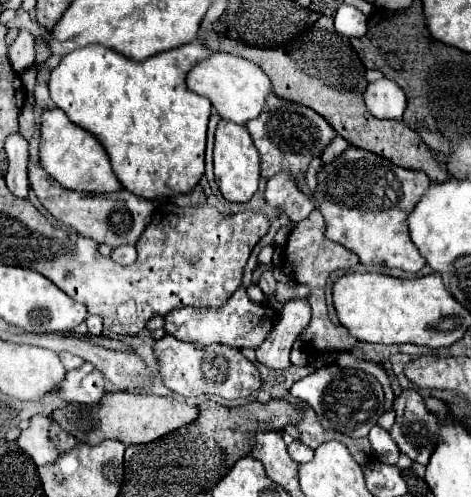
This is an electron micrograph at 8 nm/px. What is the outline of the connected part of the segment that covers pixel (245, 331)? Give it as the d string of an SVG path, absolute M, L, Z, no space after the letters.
M239 287L231 299L219 309L201 309L201 307L183 307L165 315L165 331L181 341L211 345L223 343L235 349L257 349L277 325L277 311L271 305L253 303L245 287Z

